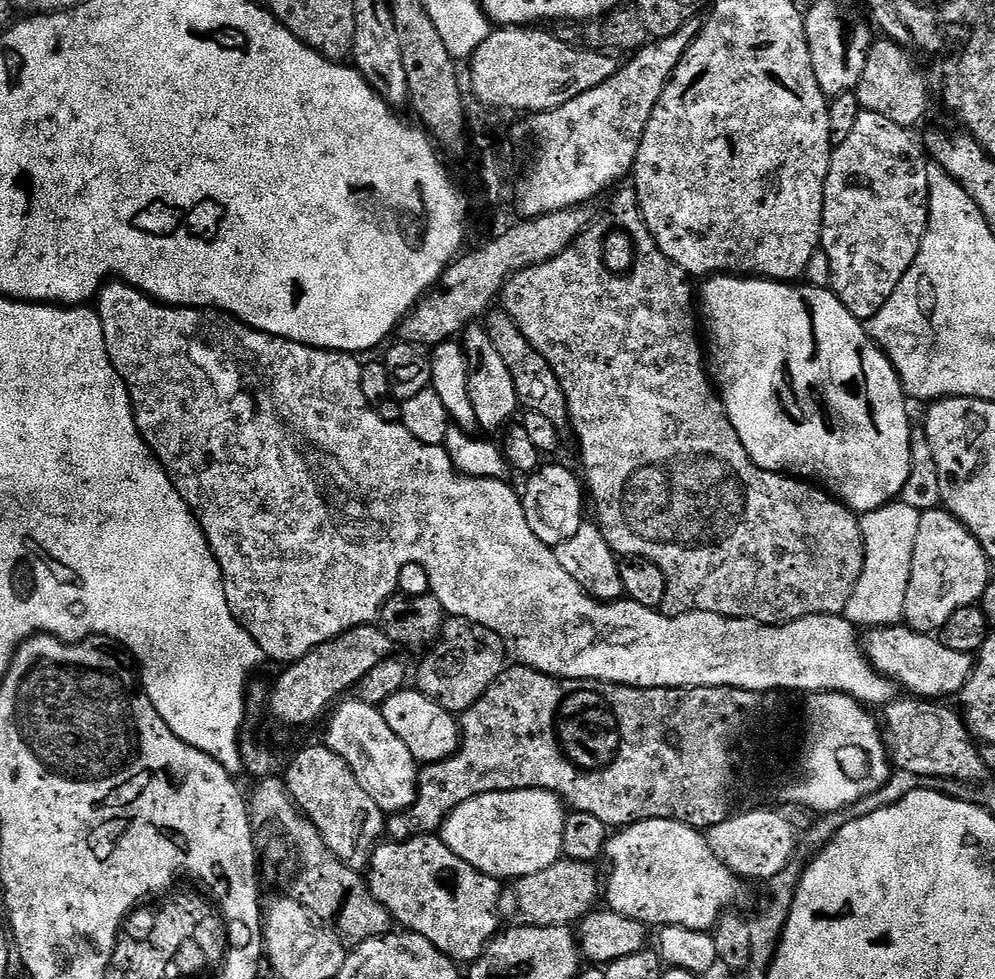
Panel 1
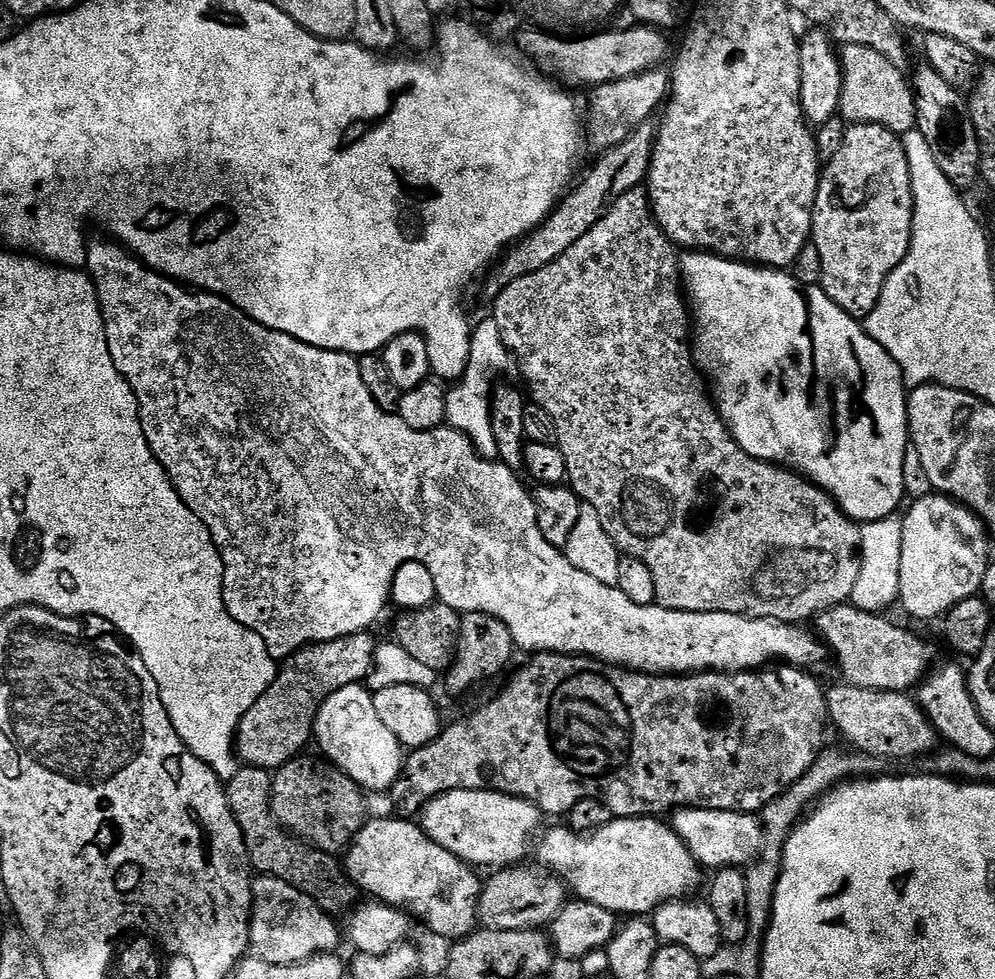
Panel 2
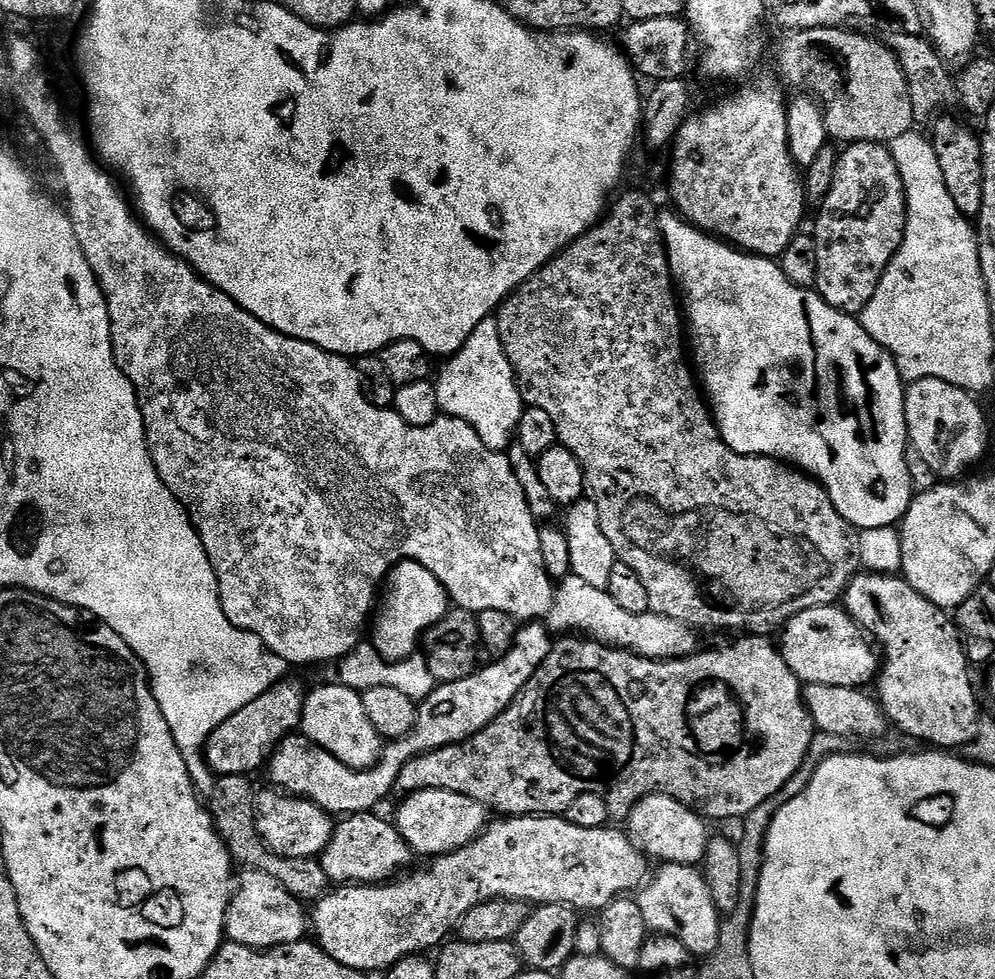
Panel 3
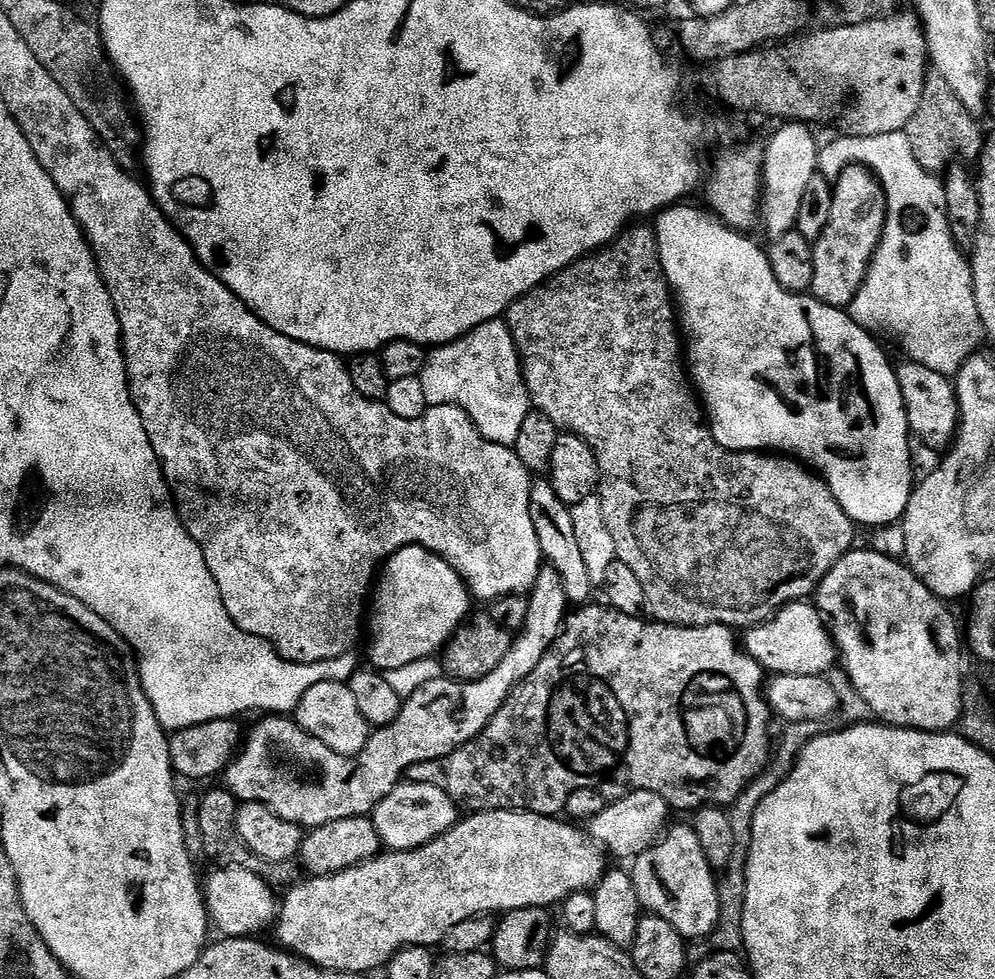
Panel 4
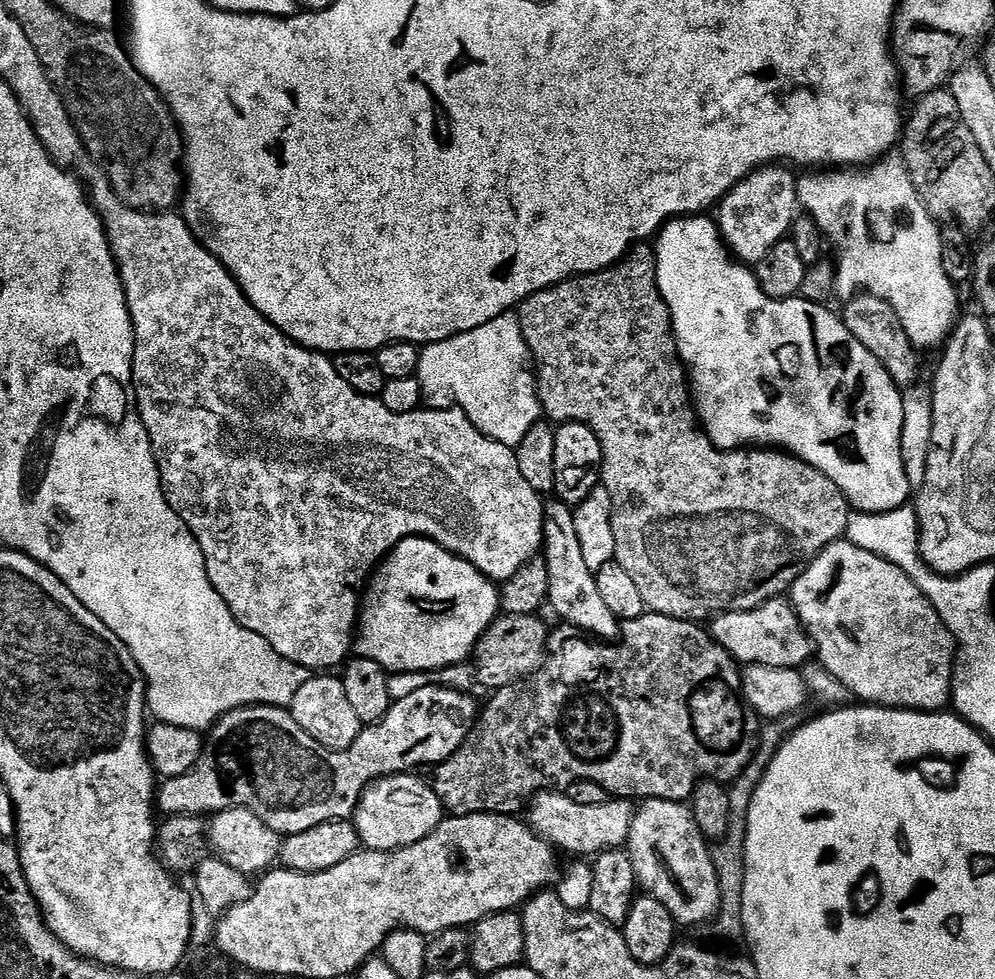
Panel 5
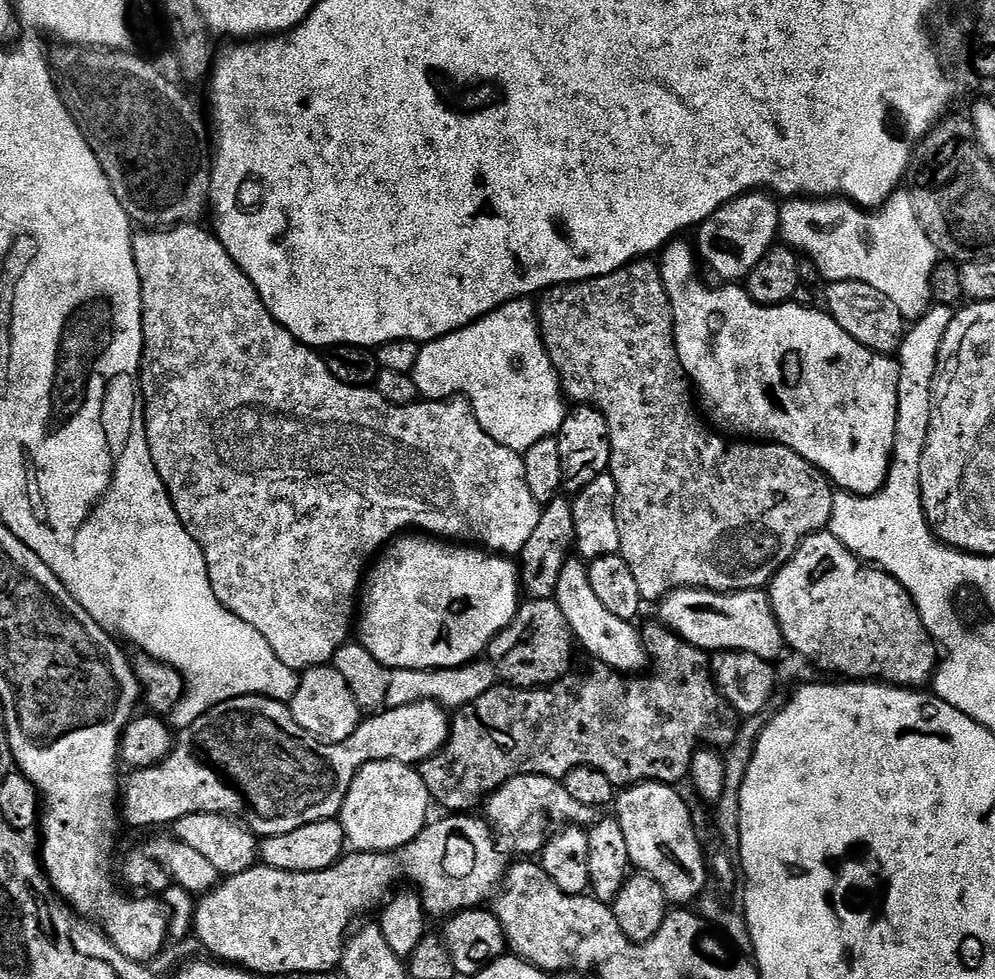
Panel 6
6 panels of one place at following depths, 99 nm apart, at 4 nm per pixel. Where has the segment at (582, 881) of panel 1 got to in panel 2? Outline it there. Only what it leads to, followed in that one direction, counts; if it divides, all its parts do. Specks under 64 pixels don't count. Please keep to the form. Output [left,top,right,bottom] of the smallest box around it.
[476,866,570,932]

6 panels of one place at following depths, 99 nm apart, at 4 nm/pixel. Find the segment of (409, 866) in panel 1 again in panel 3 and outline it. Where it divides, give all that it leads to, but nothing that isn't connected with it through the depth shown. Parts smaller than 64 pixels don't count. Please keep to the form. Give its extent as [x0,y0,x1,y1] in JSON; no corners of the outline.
[318,811,414,886]

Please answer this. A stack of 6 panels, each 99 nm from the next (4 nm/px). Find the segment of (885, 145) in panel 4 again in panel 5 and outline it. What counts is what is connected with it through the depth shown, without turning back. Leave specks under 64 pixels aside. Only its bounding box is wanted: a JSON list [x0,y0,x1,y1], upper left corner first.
[796,159,961,349]

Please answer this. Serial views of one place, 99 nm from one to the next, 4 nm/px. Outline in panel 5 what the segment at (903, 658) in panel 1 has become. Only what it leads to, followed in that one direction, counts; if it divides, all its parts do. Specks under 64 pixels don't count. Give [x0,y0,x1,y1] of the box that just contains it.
[711,599,814,669]

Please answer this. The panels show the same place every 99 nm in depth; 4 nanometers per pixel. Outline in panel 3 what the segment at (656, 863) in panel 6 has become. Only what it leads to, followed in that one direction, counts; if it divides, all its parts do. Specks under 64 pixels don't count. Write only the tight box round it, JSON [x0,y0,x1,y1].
[639,863,721,958]

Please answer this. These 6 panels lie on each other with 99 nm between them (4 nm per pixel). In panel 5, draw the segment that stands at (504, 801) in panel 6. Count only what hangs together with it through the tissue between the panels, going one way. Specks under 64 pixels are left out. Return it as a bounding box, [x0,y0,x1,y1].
[527,790,634,858]

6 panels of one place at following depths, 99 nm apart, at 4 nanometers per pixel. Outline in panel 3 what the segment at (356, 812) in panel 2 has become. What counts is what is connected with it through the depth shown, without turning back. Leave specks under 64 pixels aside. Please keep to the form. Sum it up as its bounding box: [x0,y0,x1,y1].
[255,790,334,860]

